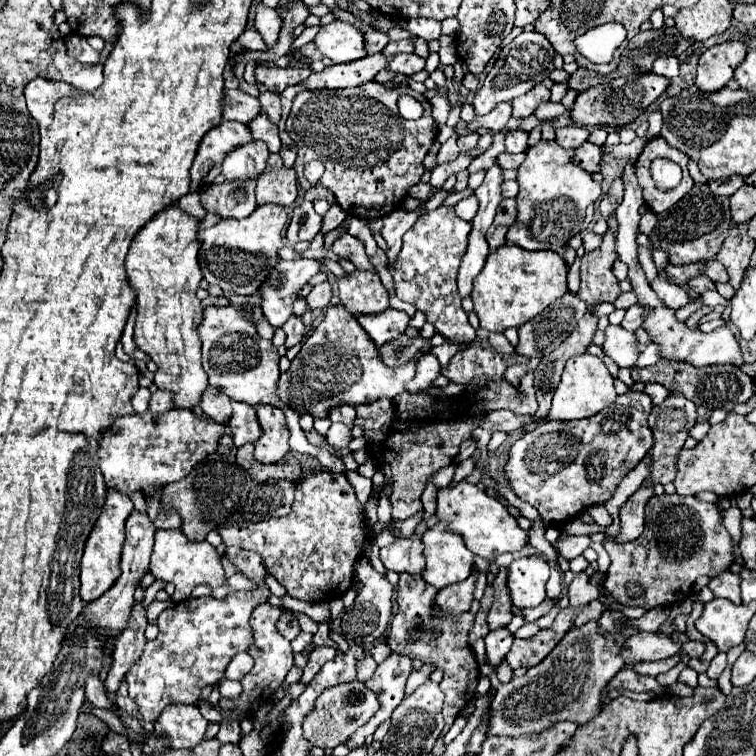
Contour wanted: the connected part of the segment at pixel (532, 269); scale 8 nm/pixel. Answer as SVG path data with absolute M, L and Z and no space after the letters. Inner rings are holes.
M503 245L489 253L483 271L473 283L471 299L481 327L501 333L507 327L527 323L567 291L567 263L557 251L527 251L519 249L517 245Z

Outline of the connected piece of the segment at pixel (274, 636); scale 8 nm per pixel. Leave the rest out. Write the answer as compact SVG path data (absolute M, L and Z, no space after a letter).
M261 603L255 607L253 615L251 615L251 629L253 629L253 643L247 649L247 653L255 659L253 669L241 679L241 695L237 699L219 699L221 709L229 709L235 715L241 717L251 717L259 707L271 703L273 695L277 693L277 689L283 685L285 675L289 673L289 669L293 667L293 651L289 645L289 639L285 639L279 629L277 629L277 621L281 617L281 611L269 603Z

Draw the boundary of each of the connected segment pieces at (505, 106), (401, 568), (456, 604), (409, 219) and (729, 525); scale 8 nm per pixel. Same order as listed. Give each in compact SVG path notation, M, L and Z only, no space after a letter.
M499 103L489 115L485 115L485 119L475 119L473 123L467 125L467 131L473 127L473 131L477 131L479 127L491 129L491 131L503 131L507 121L511 117L511 103Z
M417 535L399 537L397 543L381 549L381 561L389 571L395 573L411 573L423 575L425 559L423 559L423 545Z
M473 569L469 579L465 579L463 583L443 587L439 591L439 597L435 599L437 605L445 613L453 613L453 615L459 615L459 613L467 611L471 607L471 601L473 601L473 591L475 591L477 577L479 577L479 569Z
M419 207L417 211L411 211L411 213L403 211L403 209L395 209L395 211L391 211L389 215L383 217L385 227L383 227L381 235L383 235L385 243L389 245L389 251L387 251L388 266L396 260L399 249L401 249L401 237L417 221L421 209L423 207Z
M729 507L725 511L725 517L723 517L723 525L725 529L729 531L731 539L733 539L733 555L739 555L739 539L741 539L741 521L743 521L743 515L741 515L741 509L739 507Z

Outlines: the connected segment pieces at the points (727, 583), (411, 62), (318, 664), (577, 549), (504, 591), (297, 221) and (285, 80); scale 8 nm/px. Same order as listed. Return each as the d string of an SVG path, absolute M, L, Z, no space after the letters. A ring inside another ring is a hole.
M723 571L709 581L709 589L715 593L715 597L731 599L735 605L741 603L741 587L739 585L741 585L741 575L731 573L731 571Z
M399 53L399 55L393 57L389 69L397 71L397 73L413 75L413 73L419 73L419 71L425 69L425 59L415 55L415 53Z
M319 645L313 649L309 661L307 661L307 667L303 669L303 675L301 675L301 681L303 683L309 683L317 673L319 669L335 655L335 649L333 647L327 647L327 645Z
M581 535L581 537L569 537L569 539L559 539L555 543L559 555L563 555L565 559L575 559L579 557L587 547L591 545L591 537L589 535Z
M501 567L495 581L493 581L493 589L495 589L495 599L493 599L493 607L489 611L489 629L497 629L501 625L507 625L513 619L511 613L511 593L507 587L507 569Z
M301 203L293 209L293 219L287 229L287 243L295 245L299 241L313 241L315 235L321 231L323 219L315 213L313 203Z
M301 59L295 61L295 67L287 67L287 69L269 69L269 67L257 67L255 75L257 81L267 85L269 91L283 91L289 85L295 85L299 81L305 81L309 77L309 67L307 63L303 63Z

